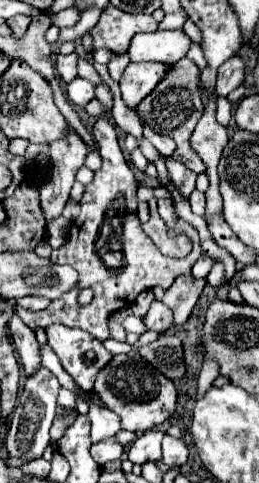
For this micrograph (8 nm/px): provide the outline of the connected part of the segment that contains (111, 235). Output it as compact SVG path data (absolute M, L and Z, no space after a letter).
M100 83L96 87L96 99L102 103L104 113L98 117L92 135L98 143L100 155L102 155L102 167L94 173L94 181L86 185L82 201L80 201L80 215L74 221L76 229L70 229L68 241L52 251L50 261L58 265L72 265L78 271L78 287L92 287L94 289L94 299L86 307L78 307L78 289L68 291L60 299L52 301L44 311L30 313L22 307L18 307L18 315L22 321L36 329L36 327L48 327L52 323L62 323L68 327L80 327L88 333L92 333L98 341L108 339L108 317L120 309L126 309L132 305L132 301L142 293L144 289L152 289L160 285L162 289L168 289L172 281L178 275L190 273L192 265L198 261L202 255L200 243L198 243L198 233L190 223L181 218L176 218L174 214L173 200L161 198L157 205L159 214L165 222L168 222L169 228L173 228L175 234L185 233L192 241L192 253L182 257L182 259L172 259L172 257L162 257L158 253L158 247L148 239L148 235L140 227L140 219L136 215L136 189L138 181L128 167L120 145L118 137L114 131L114 125L110 123L108 115L112 113L112 91L106 83Z

